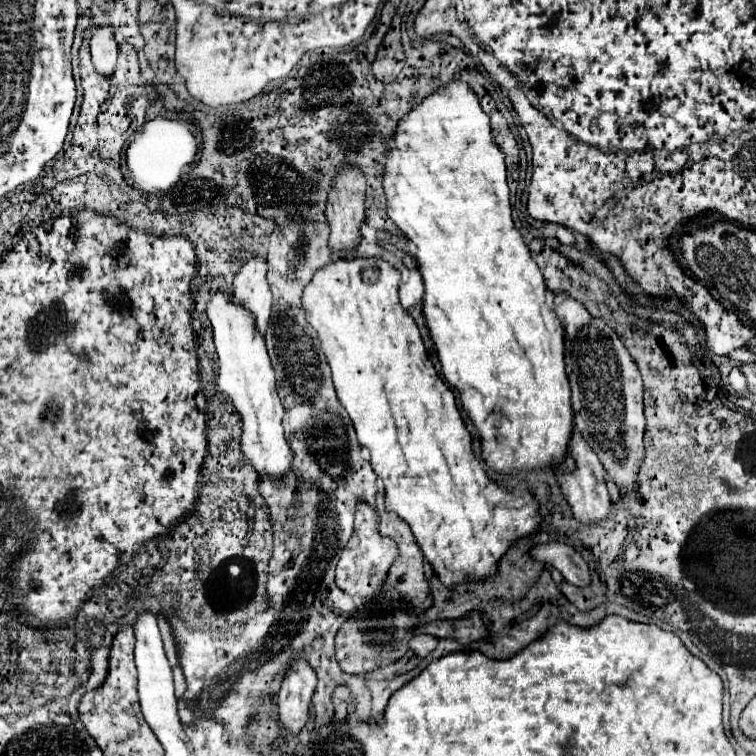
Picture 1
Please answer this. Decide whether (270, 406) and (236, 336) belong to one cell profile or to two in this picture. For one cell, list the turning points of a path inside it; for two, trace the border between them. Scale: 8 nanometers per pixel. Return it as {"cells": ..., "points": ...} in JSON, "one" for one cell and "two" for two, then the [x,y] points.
{"cells":"one","points":[[247,371]]}

